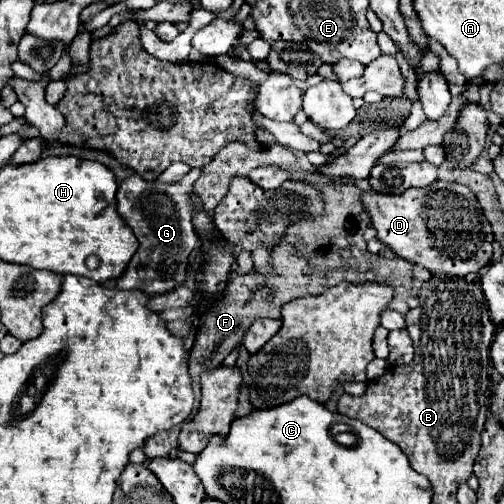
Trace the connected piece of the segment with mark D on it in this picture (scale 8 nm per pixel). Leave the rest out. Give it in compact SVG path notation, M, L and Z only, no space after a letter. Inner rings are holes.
M442 182L442 188L424 186L424 188L408 188L404 194L380 194L380 192L364 192L362 204L370 214L372 228L376 230L376 238L392 248L396 256L420 264L432 274L448 274L448 276L466 276L482 270L492 258L492 242L494 234L488 220L482 216L482 208L476 202L470 188L456 182Z

